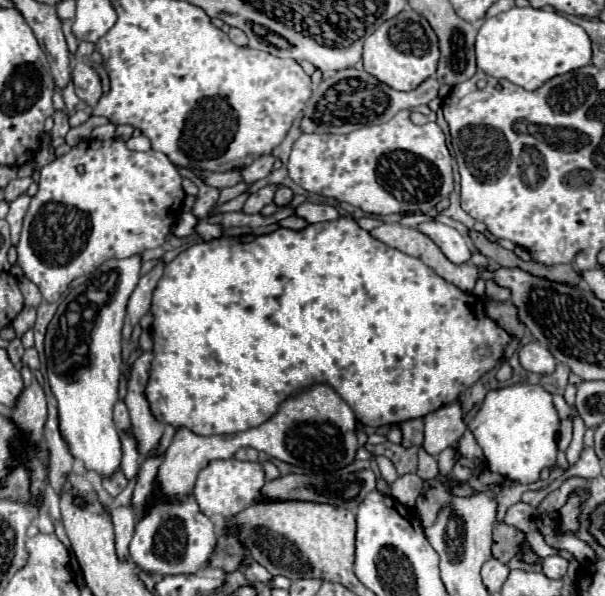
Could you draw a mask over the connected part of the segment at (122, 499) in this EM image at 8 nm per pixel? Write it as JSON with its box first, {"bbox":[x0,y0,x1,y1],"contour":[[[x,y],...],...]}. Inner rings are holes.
{"bbox":[105,476,137,513],"contour":[[[137,476],[129,481],[127,487],[112,500],[112,504],[110,506],[105,507],[106,511],[110,513],[114,508],[130,505],[136,481]]]}

